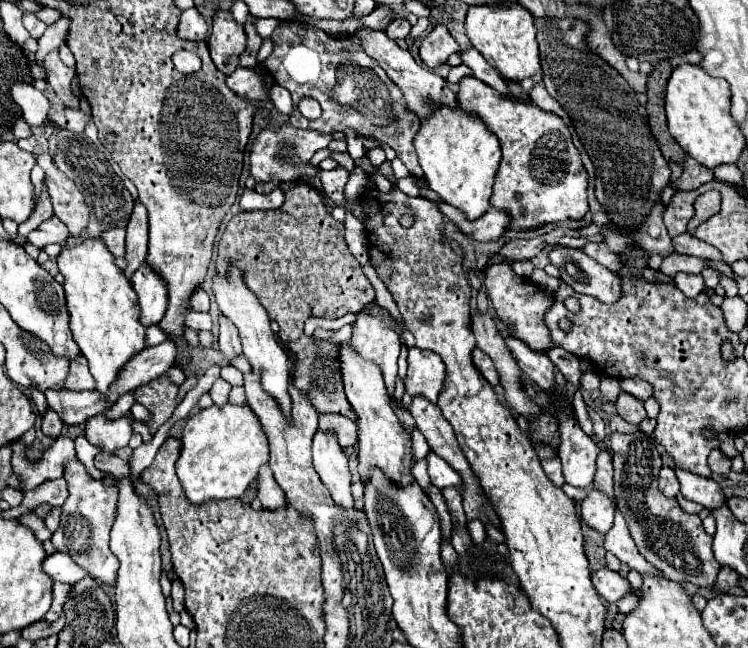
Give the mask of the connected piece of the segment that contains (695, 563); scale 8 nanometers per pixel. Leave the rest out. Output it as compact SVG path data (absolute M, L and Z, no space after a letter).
M614 432L610 436L610 448L614 454L616 506L628 522L628 530L640 554L670 580L690 582L698 588L714 586L720 564L712 554L712 536L704 532L698 514L684 512L676 498L666 498L658 490L658 470L662 466L662 458L654 440L644 432Z

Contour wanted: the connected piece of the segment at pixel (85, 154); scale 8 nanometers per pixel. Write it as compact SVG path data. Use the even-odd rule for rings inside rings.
M60 130L54 134L54 142L56 142L56 152L52 152L52 158L56 166L68 178L74 180L74 184L78 186L78 190L82 190L82 196L90 208L90 222L86 234L98 236L108 228L126 228L134 208L134 198L122 184L122 178L112 170L106 156L94 146L94 142L86 134Z

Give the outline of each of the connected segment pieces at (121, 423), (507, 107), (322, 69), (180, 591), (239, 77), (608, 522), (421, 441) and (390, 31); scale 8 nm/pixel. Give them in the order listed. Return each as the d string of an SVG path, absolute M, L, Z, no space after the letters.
M98 414L86 422L88 442L108 454L112 454L116 448L128 446L130 436L132 436L132 428L130 428L130 420L126 416L122 416L120 420L108 422L104 414Z
M466 76L458 88L458 104L464 110L474 110L500 140L502 162L490 202L510 216L508 228L532 230L566 218L582 220L588 212L588 174L572 144L568 126L556 114L544 112L532 102L526 104L498 94L498 90L478 82L478 78Z
M282 22L274 32L272 32L272 42L274 42L274 50L272 54L264 60L264 66L272 72L274 80L284 86L290 94L294 104L298 104L300 98L316 98L322 106L322 118L320 120L306 120L296 108L290 114L290 124L296 128L304 128L304 130L318 130L324 134L330 132L342 132L344 128L354 128L358 134L362 134L364 138L376 138L384 144L388 144L392 150L396 150L396 156L406 164L408 172L416 178L422 178L422 168L418 164L416 158L416 150L412 146L412 138L418 132L420 126L420 118L416 114L410 114L410 110L406 110L406 102L402 98L402 92L398 90L398 86L386 76L386 72L370 58L364 54L364 50L360 48L358 40L352 40L354 36L348 38L332 38L328 34L324 34L322 30L318 30L316 26L298 26L294 22Z
M172 580L172 604L174 604L174 612L184 610L184 586L180 580Z
M238 66L228 78L226 78L228 88L238 94L240 98L248 98L248 100L258 100L258 102L266 102L270 100L268 96L268 88L264 84L262 74L258 74L256 70L248 70Z
M590 490L582 500L582 522L606 534L614 522L614 500L602 490Z
M417 427L412 432L412 448L414 450L415 463L426 457L430 451L430 447L428 446L426 439Z
M394 20L392 24L388 24L388 28L384 30L388 38L392 40L400 40L400 38L406 38L410 34L410 26L406 20Z

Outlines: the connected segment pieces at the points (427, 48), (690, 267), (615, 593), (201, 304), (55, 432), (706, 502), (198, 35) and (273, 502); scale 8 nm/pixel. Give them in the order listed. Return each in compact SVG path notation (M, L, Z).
M442 24L434 26L434 30L428 32L420 42L420 58L428 68L438 68L446 64L448 56L456 54L458 50L460 50L458 42Z
M670 254L662 260L660 272L664 272L666 276L674 276L678 272L690 272L690 274L700 274L704 268L714 268L722 274L726 274L728 278L732 278L732 272L726 264L718 262L718 260L704 260L704 258L694 258L694 256L684 256L684 254Z
M600 568L600 570L592 572L590 578L592 578L592 584L598 590L598 594L610 604L616 604L620 598L624 598L632 590L632 586L626 578L622 578L618 572L612 572L608 568Z
M202 288L192 294L192 308L194 308L194 310L200 310L200 312L208 312L208 308L210 308L210 298L208 298L208 294L206 294Z
M48 408L46 416L42 418L42 432L44 432L46 436L50 436L50 438L58 438L62 426L64 426L64 424L62 424L62 420L58 418L58 414Z
M680 466L674 468L676 476L680 480L680 492L684 494L684 498L702 504L706 510L716 510L718 506L724 506L726 498L724 492L720 488L720 484L716 484L712 478L704 478L704 476L696 476L690 474L690 470L684 470Z
M188 8L188 10L182 12L180 24L178 24L178 36L180 38L204 40L206 32L208 32L208 24L196 8Z
M264 464L260 468L260 474L258 474L258 498L262 500L262 506L266 510L272 510L272 508L282 506L286 502L284 490L280 486L276 486L276 480L274 480L268 464Z

